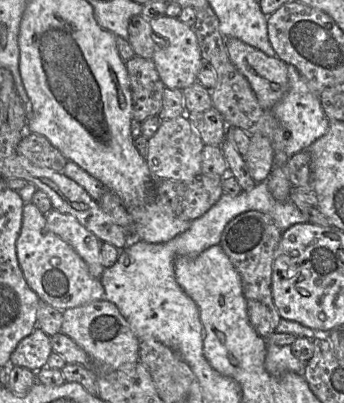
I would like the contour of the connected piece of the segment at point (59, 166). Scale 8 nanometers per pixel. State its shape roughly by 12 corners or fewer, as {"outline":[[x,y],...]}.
{"outline":[[25,131],[16,152],[61,172],[68,159],[42,134]]}

